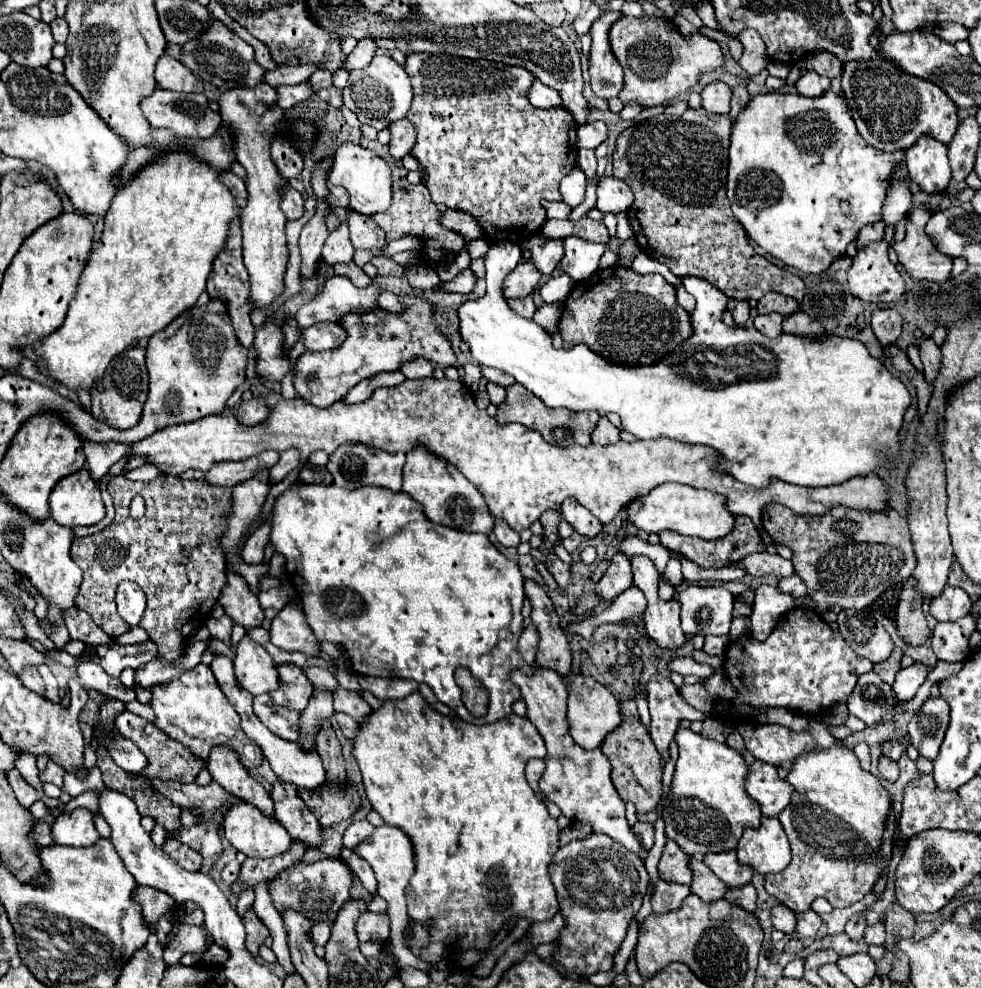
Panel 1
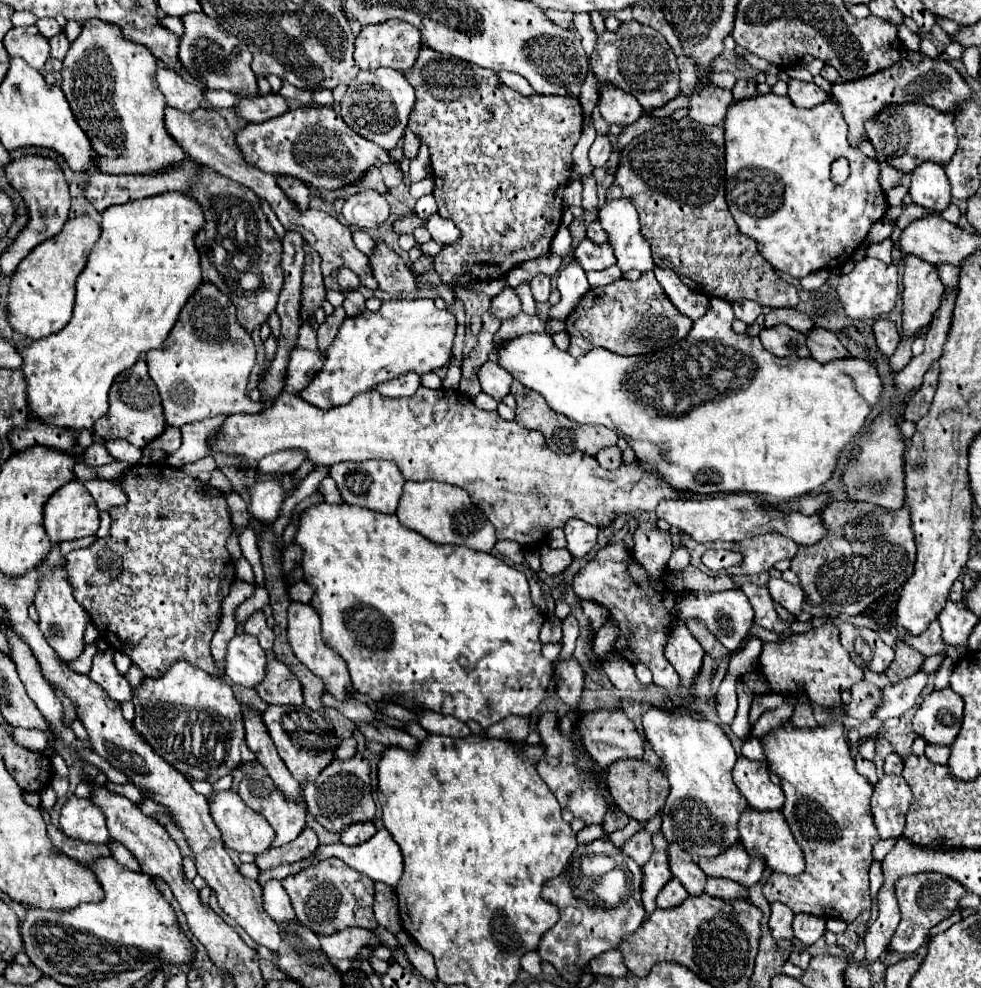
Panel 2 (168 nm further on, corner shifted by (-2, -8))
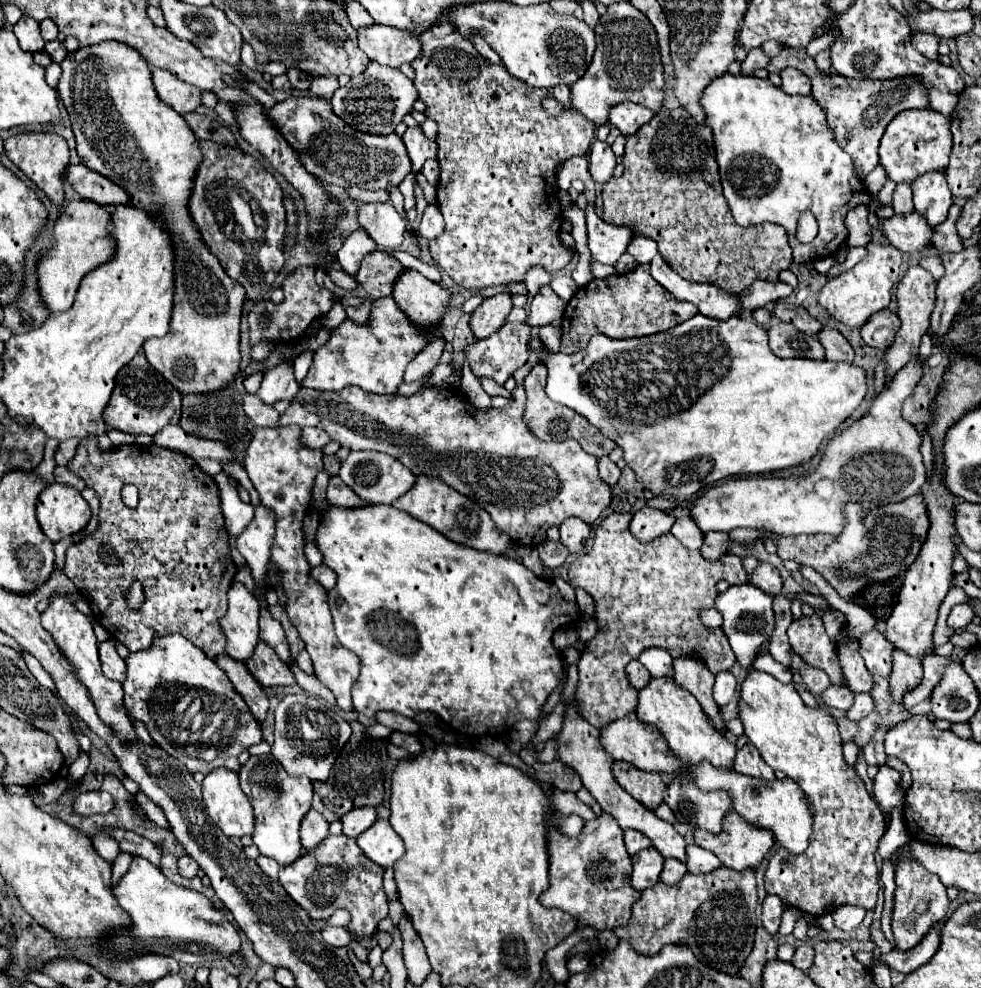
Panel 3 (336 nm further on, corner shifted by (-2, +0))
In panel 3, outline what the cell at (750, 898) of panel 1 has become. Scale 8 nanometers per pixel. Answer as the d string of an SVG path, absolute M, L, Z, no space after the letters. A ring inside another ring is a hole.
M698 844L686 846L686 866L692 874L706 874L710 870L716 870L720 860L712 856L712 852L700 848Z

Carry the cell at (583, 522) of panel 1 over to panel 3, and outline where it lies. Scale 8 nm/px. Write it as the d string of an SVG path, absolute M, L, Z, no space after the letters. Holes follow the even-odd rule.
M568 518L560 526L560 542L568 548L568 552L582 550L582 544L588 536L590 536L590 526L584 524L580 518Z

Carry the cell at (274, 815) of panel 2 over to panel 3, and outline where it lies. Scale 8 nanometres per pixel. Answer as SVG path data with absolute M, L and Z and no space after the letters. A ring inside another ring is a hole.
M268 754L268 758L250 756L250 760L240 770L240 788L246 792L252 808L254 808L254 834L252 834L252 840L258 846L260 854L274 858L280 866L292 864L300 856L300 850L302 850L298 828L300 828L300 822L302 822L304 814L310 810L310 802L312 802L312 796L314 796L312 782L306 776L300 776L300 778L298 776L288 776L284 772L284 768L280 768L280 764L276 764L276 758L272 754Z

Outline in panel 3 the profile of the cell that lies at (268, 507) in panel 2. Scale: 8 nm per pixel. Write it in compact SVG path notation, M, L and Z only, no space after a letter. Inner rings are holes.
M260 504L256 506L252 524L248 524L248 528L244 528L244 532L238 536L236 548L244 556L246 564L252 568L252 578L264 588L272 540L274 540L274 516Z

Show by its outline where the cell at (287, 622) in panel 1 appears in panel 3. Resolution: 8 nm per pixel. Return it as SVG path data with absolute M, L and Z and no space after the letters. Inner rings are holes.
M278 426L278 428L254 428L254 438L246 450L244 468L260 494L262 504L276 514L276 536L272 544L272 556L268 566L268 588L282 584L288 596L286 612L306 650L314 662L314 674L336 696L340 710L352 712L350 690L360 674L360 660L354 652L348 652L332 632L332 614L328 608L326 590L310 576L310 564L304 556L304 530L302 522L312 504L314 478L322 470L322 450L308 448L300 442L302 428Z

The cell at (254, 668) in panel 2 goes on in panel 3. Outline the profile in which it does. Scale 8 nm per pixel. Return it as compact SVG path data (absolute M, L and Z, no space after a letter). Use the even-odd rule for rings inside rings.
M240 582L228 590L228 612L220 618L220 628L226 636L226 652L234 660L248 660L258 642L260 602Z

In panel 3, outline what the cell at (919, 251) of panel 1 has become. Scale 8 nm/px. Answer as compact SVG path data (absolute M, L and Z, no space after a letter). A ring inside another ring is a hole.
M910 266L908 272L904 274L904 278L900 280L898 288L896 288L896 298L898 298L898 316L902 320L902 326L896 332L894 342L890 344L890 348L884 354L886 384L896 376L896 372L902 366L906 366L910 360L916 360L916 356L918 356L920 338L930 328L930 314L932 314L934 302L936 302L936 282L934 282L934 278L922 266Z

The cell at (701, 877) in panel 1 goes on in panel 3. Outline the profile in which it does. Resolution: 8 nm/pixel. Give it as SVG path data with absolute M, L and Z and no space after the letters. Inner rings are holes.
M576 702L572 706L568 706L566 710L566 718L564 718L564 726L562 732L556 736L556 758L562 760L564 764L572 766L580 778L582 784L590 790L590 794L598 800L598 804L602 806L604 812L612 814L622 830L634 828L642 834L646 834L652 840L652 846L664 856L664 858L676 858L676 860L684 860L686 862L686 842L684 838L674 830L672 824L660 820L652 810L644 808L638 800L634 800L626 790L622 790L622 786L614 780L612 776L612 756L604 750L604 746L600 744L600 730L592 728L592 724L588 724L586 720L580 720L580 716L576 716Z

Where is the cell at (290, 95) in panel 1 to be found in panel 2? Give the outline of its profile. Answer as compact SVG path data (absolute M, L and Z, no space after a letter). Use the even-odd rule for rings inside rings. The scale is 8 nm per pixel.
M266 94L266 96L242 100L236 106L236 112L246 122L264 122L288 112L288 102L282 94Z

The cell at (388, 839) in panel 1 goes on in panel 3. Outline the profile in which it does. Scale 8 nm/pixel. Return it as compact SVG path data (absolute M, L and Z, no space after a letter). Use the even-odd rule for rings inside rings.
M378 818L366 832L358 836L356 842L362 852L382 868L390 868L404 854L404 844L400 836L390 828L388 820Z

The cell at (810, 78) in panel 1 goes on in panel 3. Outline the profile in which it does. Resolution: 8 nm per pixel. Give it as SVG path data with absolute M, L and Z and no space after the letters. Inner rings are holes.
M784 68L780 72L780 76L782 76L782 90L786 94L802 94L802 96L810 94L808 76L804 76L800 70L796 70L796 68Z

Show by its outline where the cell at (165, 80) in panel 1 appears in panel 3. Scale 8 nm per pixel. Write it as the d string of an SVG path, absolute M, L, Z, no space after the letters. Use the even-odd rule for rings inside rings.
M152 68L152 82L158 98L178 114L194 112L200 106L200 90L176 80L162 68Z

